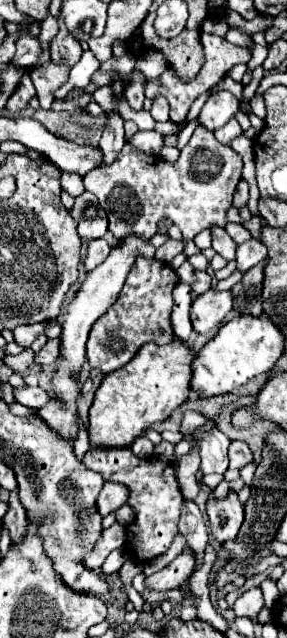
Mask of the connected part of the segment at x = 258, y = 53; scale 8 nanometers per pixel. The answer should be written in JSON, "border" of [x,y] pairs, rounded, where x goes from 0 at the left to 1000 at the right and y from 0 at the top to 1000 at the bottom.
{"border":[[[875,69],[868,72],[868,78],[875,78],[875,94],[861,97],[861,107],[868,110],[889,110],[916,94],[923,94],[923,88],[930,88],[930,75],[923,72],[902,72],[902,69]]]}

